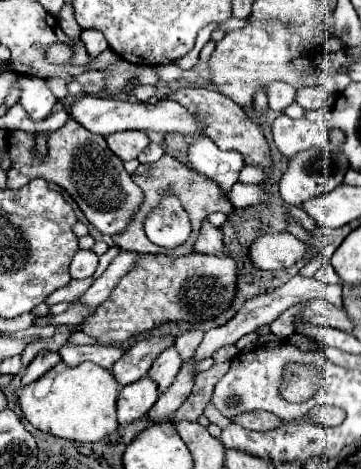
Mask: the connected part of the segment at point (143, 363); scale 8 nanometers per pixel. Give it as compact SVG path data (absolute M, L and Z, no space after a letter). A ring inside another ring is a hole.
M150 336L140 340L136 346L132 346L112 368L114 378L120 382L120 386L132 384L136 380L140 380L142 376L146 376L146 372L150 370L154 358L172 344L170 336Z

